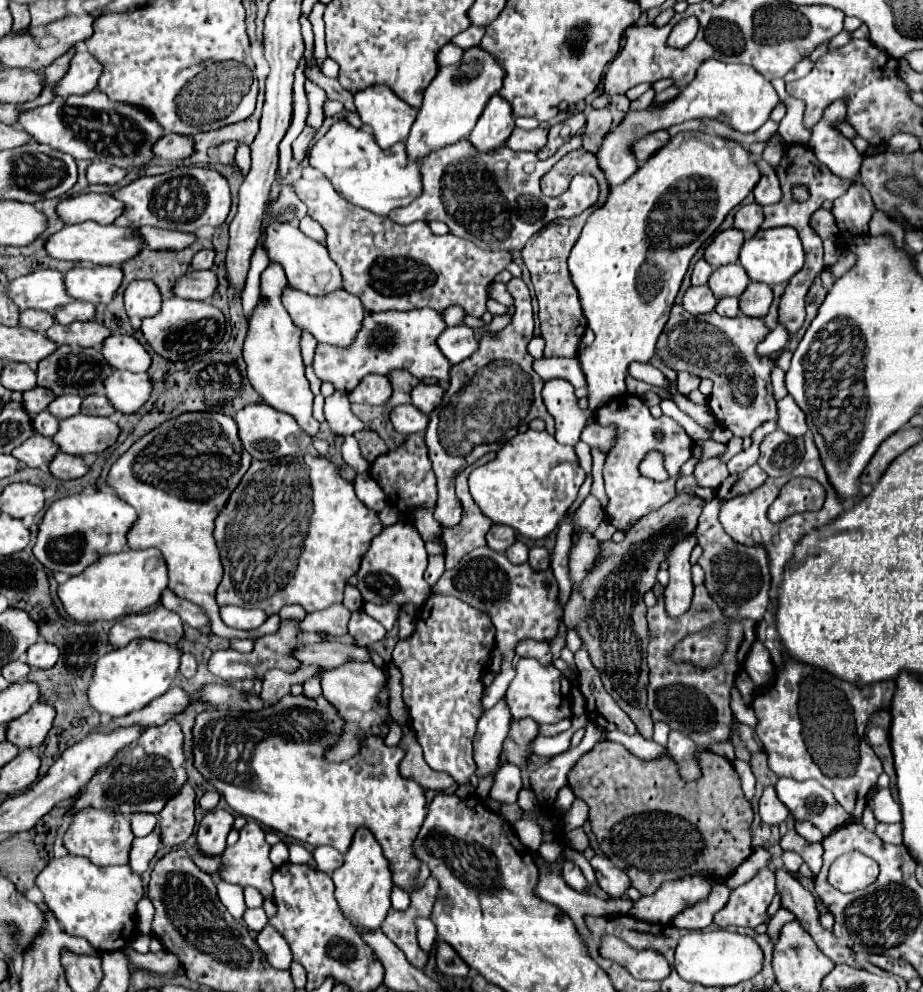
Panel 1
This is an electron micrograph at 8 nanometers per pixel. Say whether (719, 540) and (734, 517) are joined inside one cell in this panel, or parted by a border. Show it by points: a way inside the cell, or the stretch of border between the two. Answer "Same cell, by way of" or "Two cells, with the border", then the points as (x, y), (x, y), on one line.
Two cells, with the border (759, 486), (747, 494), (740, 494), (740, 496), (735, 498), (727, 499), (721, 505), (718, 518), (724, 530), (737, 543), (751, 547), (763, 546)

